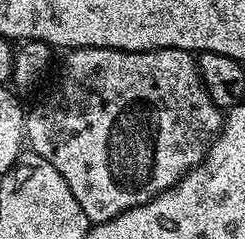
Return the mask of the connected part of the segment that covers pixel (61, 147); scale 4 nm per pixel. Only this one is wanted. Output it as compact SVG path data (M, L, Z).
M73 49L63 57L48 97L27 110L24 135L27 148L42 155L66 179L89 222L109 221L153 201L208 154L212 138L220 131L222 111L205 91L197 58L189 50Z

